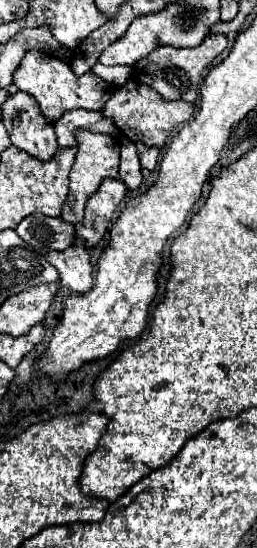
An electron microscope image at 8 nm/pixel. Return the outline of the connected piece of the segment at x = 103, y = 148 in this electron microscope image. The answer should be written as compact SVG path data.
M86 129L76 131L76 137L78 137L78 153L76 153L76 161L70 171L70 193L64 203L64 211L62 211L62 219L72 225L76 225L84 219L86 201L98 191L100 183L106 177L114 177L114 179L118 177L118 165L120 165L120 143L116 137L92 133Z

